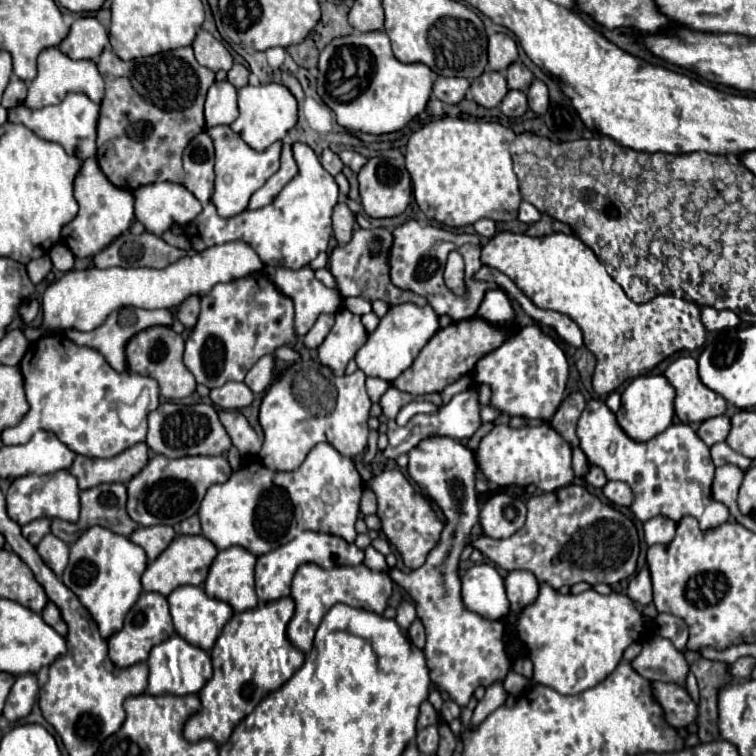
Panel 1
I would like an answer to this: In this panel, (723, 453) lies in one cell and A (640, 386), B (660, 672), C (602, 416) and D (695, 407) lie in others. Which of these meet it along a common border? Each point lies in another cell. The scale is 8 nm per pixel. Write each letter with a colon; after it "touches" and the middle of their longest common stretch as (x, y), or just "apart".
A: apart
B: apart
C: touches (711, 457)
D: apart

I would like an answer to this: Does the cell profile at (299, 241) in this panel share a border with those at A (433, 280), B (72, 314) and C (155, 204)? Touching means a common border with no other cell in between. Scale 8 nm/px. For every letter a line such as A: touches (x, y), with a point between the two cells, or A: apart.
A: apart
B: touches (237, 241)
C: touches (194, 217)

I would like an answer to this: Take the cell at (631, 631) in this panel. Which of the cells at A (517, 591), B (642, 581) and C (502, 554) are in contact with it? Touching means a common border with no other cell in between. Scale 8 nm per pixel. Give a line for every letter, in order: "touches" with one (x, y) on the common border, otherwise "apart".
A: touches (528, 603)
B: touches (633, 600)
C: touches (549, 585)

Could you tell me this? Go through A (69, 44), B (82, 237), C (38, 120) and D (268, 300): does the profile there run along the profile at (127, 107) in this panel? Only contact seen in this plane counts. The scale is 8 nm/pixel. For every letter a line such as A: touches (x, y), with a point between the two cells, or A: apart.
A: touches (100, 53)
B: touches (109, 179)
C: touches (97, 130)
D: apart

